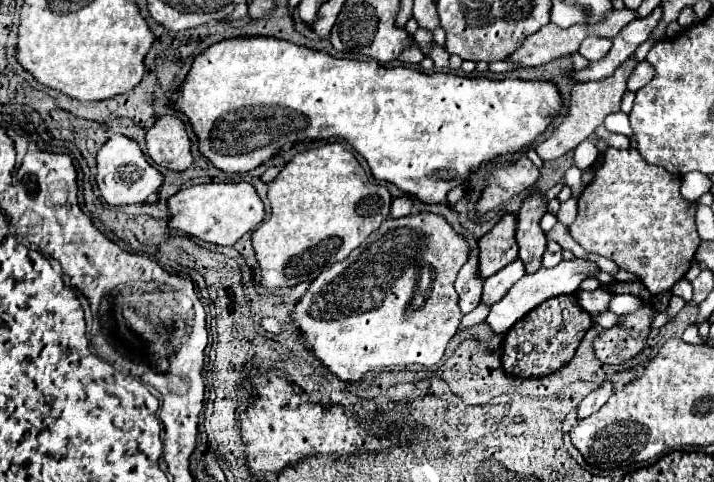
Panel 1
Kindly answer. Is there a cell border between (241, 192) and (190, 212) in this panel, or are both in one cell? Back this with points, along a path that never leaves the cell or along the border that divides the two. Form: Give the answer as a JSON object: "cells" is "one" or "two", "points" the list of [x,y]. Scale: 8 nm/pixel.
{"cells":"one","points":[[215,203]]}

